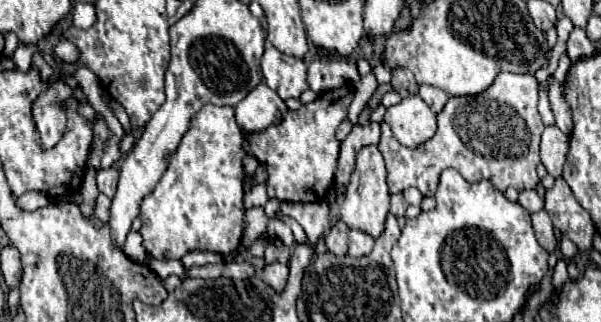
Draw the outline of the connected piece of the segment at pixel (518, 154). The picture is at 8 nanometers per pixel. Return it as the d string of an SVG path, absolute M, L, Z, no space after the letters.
M499 72L493 84L477 96L449 98L445 108L437 114L437 132L419 148L405 148L399 144L391 128L381 124L379 150L387 164L389 192L403 192L411 186L419 188L423 196L435 196L443 168L455 168L465 180L489 180L499 192L513 186L517 192L537 188L539 140L543 122L537 112L537 86L533 74Z

